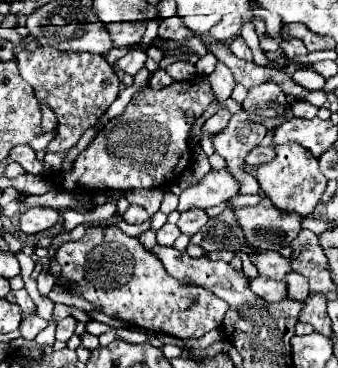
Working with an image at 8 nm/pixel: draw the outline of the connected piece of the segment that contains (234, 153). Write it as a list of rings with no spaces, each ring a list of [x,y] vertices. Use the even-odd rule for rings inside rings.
[[[240,110],[238,114],[232,114],[228,126],[214,136],[214,148],[220,156],[226,158],[230,172],[242,180],[242,192],[240,194],[258,194],[258,182],[252,178],[242,166],[246,154],[262,142],[266,136],[266,128],[262,124],[254,124],[248,120],[246,112]]]

